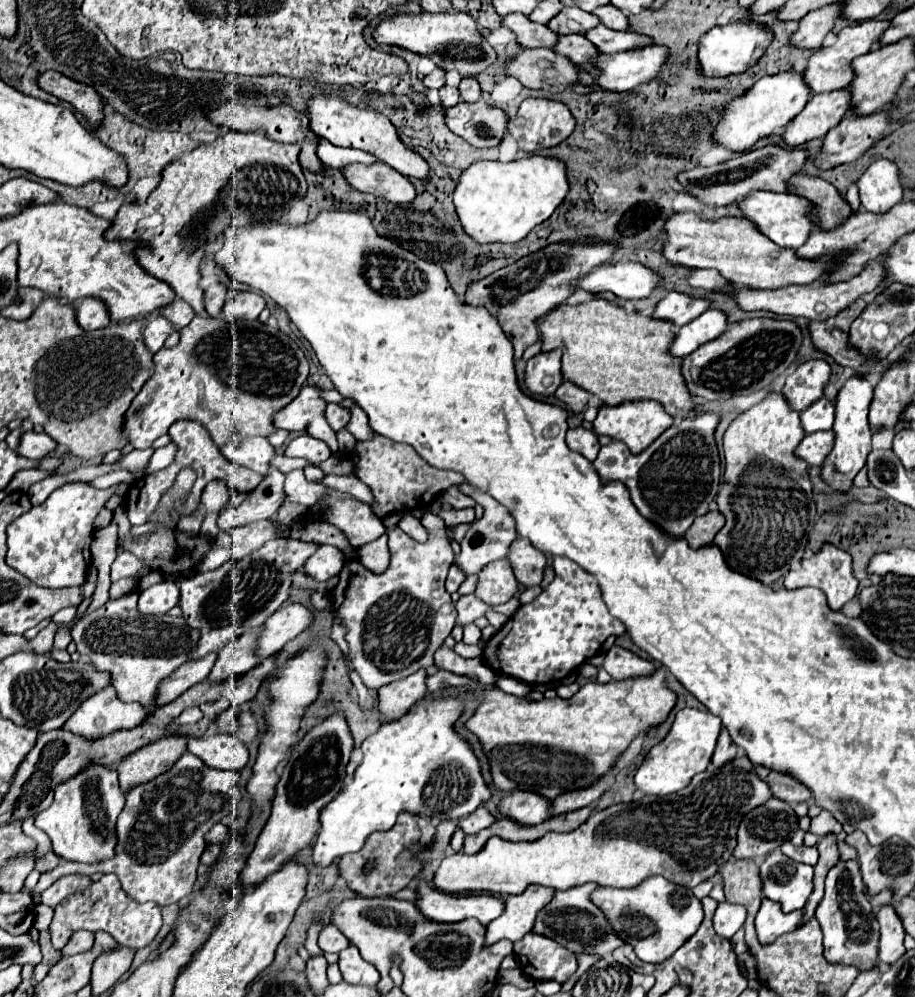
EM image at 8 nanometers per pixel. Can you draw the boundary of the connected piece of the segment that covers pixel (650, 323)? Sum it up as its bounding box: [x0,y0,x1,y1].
[537,298,695,418]

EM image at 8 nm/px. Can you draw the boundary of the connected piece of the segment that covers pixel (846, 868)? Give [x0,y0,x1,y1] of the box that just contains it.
[815,862,879,972]

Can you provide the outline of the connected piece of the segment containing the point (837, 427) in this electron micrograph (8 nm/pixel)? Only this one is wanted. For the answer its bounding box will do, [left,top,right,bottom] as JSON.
[821,376,873,492]

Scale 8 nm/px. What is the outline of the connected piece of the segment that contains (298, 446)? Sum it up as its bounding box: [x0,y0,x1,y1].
[285,434,331,462]

